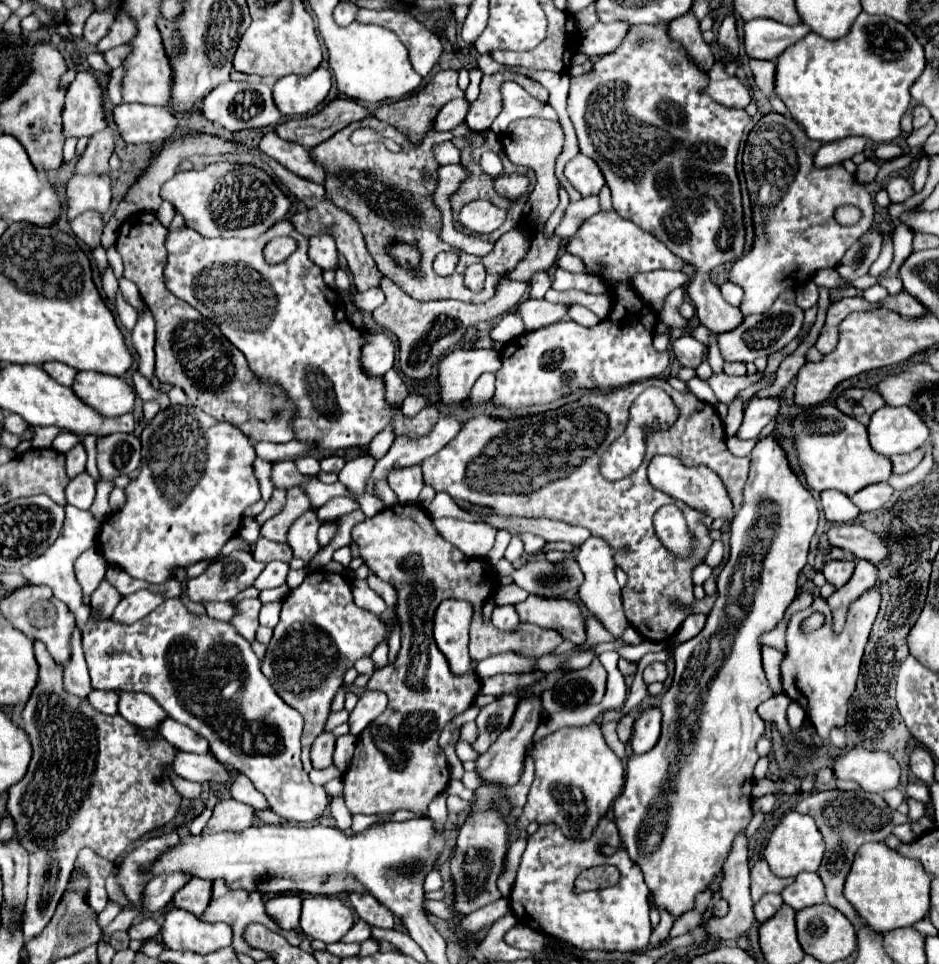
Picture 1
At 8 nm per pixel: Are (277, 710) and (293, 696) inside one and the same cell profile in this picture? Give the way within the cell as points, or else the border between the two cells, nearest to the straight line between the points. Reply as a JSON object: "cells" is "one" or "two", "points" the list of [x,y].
{"cells":"two","points":[[269,681],[271,681],[272,686],[275,688],[276,694],[279,694],[280,698],[283,698],[288,706],[300,712],[305,723]]}

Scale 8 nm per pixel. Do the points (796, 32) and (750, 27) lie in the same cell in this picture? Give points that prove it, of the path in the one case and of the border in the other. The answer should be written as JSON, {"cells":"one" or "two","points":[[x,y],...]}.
{"cells":"one","points":[[774,29]]}

